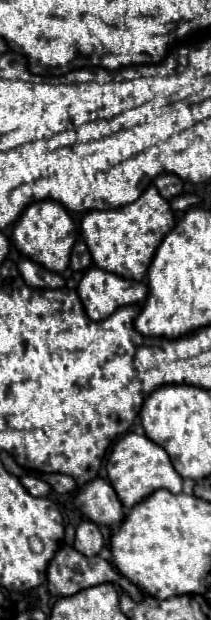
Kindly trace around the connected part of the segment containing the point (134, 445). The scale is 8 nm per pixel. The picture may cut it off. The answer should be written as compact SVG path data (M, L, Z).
M126 434L124 438L120 438L112 452L110 458L106 462L106 472L108 472L108 480L112 484L112 488L116 490L120 502L126 508L132 508L136 504L140 504L144 498L148 498L152 492L166 488L172 494L182 492L182 476L174 470L170 456L166 454L166 450L158 444L154 444L148 436L140 436L140 434Z

